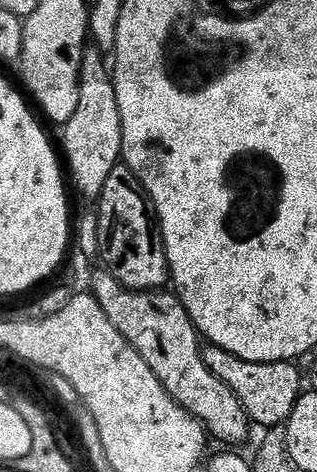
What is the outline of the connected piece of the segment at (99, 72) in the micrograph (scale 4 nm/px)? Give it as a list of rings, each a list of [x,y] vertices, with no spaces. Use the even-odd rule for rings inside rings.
[[[97,48],[86,49],[85,55],[83,56],[83,60],[81,61],[81,71],[79,72],[79,105],[75,107],[75,116],[71,116],[71,120],[67,120],[66,122],[63,123],[63,130],[65,130],[65,154],[63,150],[63,162],[64,162],[64,165],[67,167],[68,177],[71,179],[71,182],[72,182],[71,177],[73,177],[73,182],[75,185],[77,185],[77,190],[79,193],[82,194],[83,197],[93,198],[92,200],[100,199],[101,193],[103,192],[103,184],[107,184],[107,176],[111,176],[111,172],[113,171],[113,169],[116,168],[117,165],[119,165],[119,163],[122,161],[121,149],[123,148],[123,120],[119,116],[119,96],[115,96],[115,84],[113,83],[113,71],[111,69],[110,63],[108,61],[105,63],[105,60],[107,60],[106,55],[102,53],[101,50]]]

